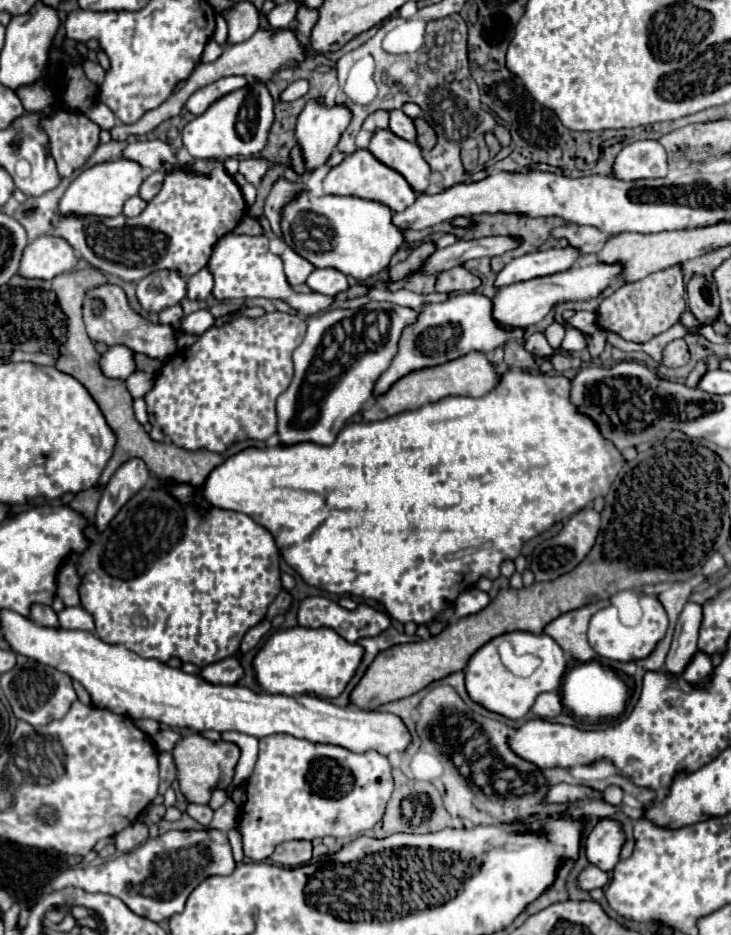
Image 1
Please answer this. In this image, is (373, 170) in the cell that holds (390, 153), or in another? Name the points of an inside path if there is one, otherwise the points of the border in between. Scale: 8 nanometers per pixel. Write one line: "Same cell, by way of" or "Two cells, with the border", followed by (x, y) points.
Two cells, with the border (367, 149), (383, 165), (401, 174), (406, 179), (407, 185), (410, 185), (410, 188), (417, 195)

